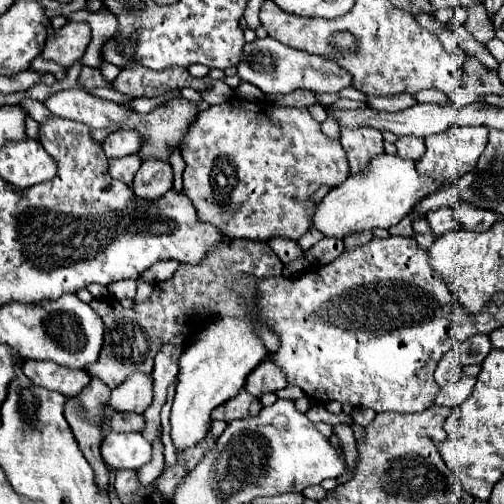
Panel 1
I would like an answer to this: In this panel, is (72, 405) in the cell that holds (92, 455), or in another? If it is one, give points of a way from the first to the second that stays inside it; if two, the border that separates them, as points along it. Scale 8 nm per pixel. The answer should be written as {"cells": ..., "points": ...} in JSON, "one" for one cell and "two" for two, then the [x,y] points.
{"cells":"one","points":[[89,454]]}

